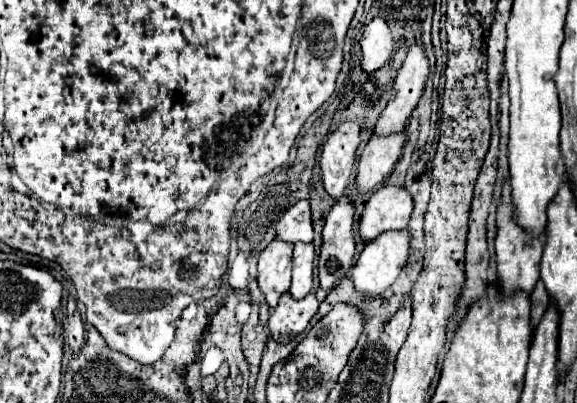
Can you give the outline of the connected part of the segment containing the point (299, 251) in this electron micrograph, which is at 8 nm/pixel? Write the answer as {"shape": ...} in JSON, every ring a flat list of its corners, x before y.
{"shape":[[298,242,292,256,292,286,294,300,302,300,314,290,314,246]]}

